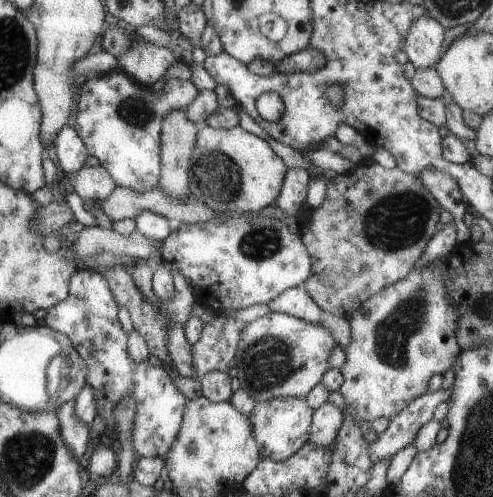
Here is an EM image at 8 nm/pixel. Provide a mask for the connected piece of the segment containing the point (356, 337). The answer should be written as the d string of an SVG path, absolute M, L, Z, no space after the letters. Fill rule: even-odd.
M430 264L420 269L411 268L405 278L396 280L372 294L354 310L347 319L350 328L350 344L345 350L346 360L340 367L343 382L338 388L344 408L355 422L373 421L377 417L393 418L407 403L428 391L428 382L434 374L443 375L452 367L460 353L456 341L458 312L448 299L448 292L437 265Z

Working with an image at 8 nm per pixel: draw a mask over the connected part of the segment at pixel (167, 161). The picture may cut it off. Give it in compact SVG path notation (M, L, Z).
M173 109L162 118L160 130L160 173L158 187L171 198L183 198L188 192L188 172L194 138L202 127L187 118L184 109Z

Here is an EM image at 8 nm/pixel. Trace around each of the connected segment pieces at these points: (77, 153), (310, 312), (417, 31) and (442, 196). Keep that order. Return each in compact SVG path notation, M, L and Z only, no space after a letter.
M63 125L54 136L52 157L60 173L68 174L84 166L86 148L74 128Z
M301 284L284 290L275 298L272 298L267 306L271 312L287 313L310 323L319 323L320 308L305 292Z
M422 15L410 24L402 50L414 68L434 68L442 55L444 28L429 16Z
M423 169L417 176L431 196L441 205L441 209L447 210L455 218L454 225L457 227L456 232L459 232L459 228L463 227L461 217L465 212L465 205L461 201L463 196L456 180L446 172L431 169Z

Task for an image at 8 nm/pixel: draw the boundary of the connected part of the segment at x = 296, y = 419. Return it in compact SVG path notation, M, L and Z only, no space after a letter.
M277 397L268 401L255 402L248 414L252 424L252 433L261 457L273 462L289 458L303 443L308 440L313 409L301 397Z

